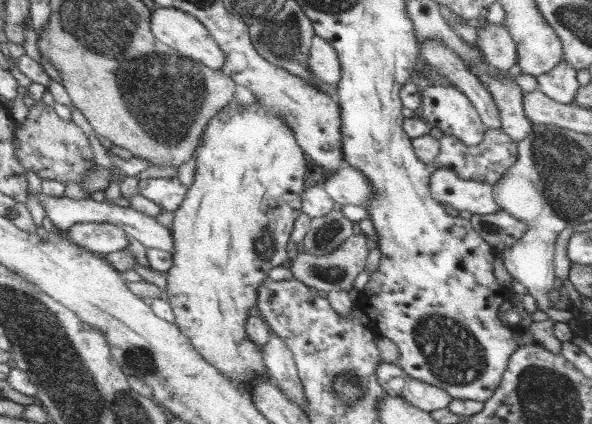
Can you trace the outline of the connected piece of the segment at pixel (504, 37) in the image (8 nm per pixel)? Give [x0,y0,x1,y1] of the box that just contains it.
[475,22,517,71]

